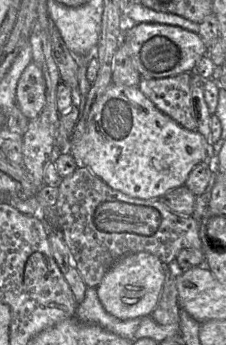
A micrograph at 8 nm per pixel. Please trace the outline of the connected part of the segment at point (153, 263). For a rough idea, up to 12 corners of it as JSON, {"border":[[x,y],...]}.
{"border":[[149,252],[117,260],[96,287],[121,320],[151,316],[165,280]]}

